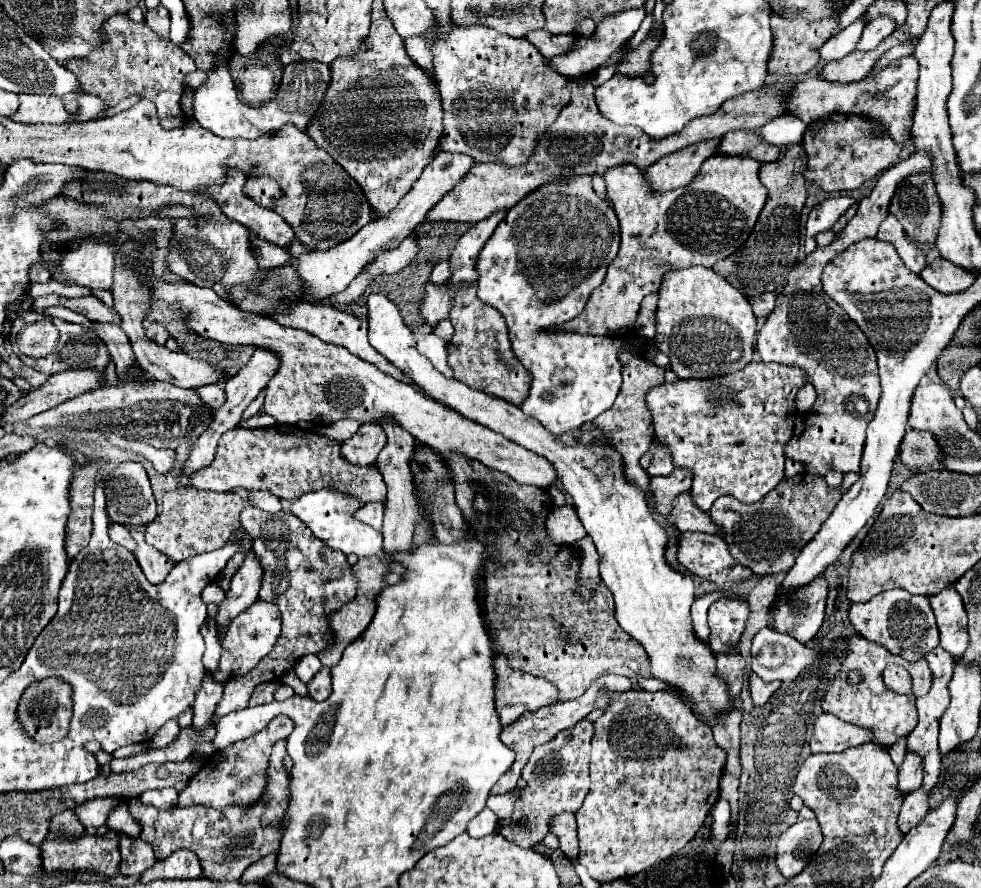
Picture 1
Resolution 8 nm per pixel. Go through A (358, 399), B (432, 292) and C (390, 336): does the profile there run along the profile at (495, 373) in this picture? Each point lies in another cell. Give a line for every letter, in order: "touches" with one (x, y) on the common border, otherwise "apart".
A: apart
B: touches (453, 299)
C: touches (485, 393)

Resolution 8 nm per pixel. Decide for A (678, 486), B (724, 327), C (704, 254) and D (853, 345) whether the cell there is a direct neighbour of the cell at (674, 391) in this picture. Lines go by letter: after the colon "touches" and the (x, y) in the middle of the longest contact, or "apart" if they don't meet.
A: touches (691, 474)
B: touches (716, 376)
C: apart
D: touches (788, 364)

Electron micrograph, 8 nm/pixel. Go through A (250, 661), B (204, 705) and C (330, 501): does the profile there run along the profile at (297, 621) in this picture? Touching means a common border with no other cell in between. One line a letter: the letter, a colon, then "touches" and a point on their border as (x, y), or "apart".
A: touches (275, 641)
B: touches (212, 714)
C: touches (315, 535)

